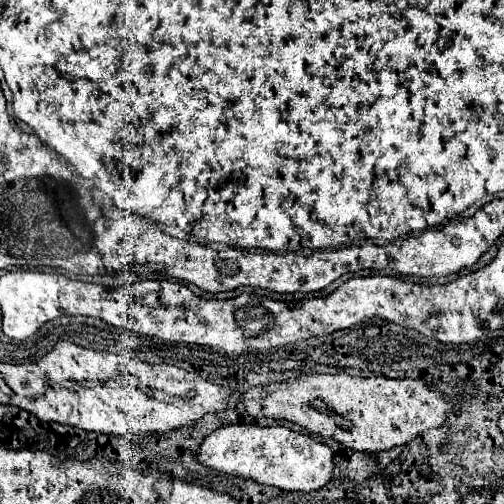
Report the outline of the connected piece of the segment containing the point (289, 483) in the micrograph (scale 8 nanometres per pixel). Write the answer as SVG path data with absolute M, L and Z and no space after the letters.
M222 426L208 434L200 444L196 458L218 472L234 474L256 480L260 484L276 486L282 490L312 492L330 482L334 460L332 450L314 436L294 432L284 426Z

